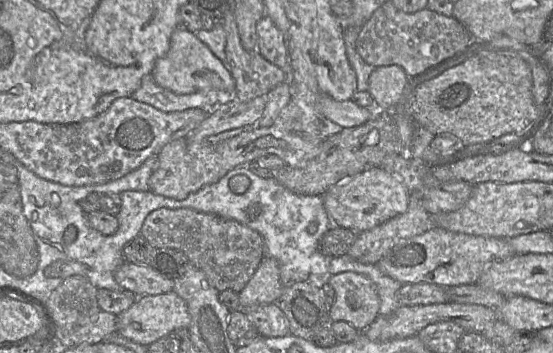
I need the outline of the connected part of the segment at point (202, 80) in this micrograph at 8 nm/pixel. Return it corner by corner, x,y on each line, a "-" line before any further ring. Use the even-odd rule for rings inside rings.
181,26
172,33
167,54
155,61
151,74
157,85
180,95
208,90
235,93
235,80
227,66
193,32

